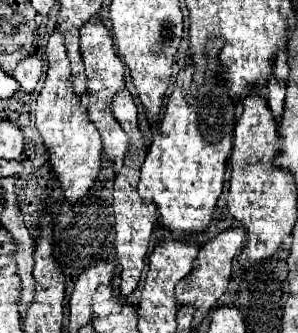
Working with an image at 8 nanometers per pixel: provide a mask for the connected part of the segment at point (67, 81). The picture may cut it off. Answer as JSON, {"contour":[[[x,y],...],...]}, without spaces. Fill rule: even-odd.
{"contour":[[[54,30],[48,46],[46,46],[46,58],[48,58],[48,70],[44,78],[44,86],[36,98],[36,112],[34,122],[48,146],[52,168],[62,184],[66,200],[72,204],[80,196],[84,196],[92,184],[96,182],[96,176],[100,172],[100,156],[102,156],[102,140],[88,118],[88,110],[82,106],[80,96],[76,96],[70,76],[70,62],[64,48],[64,36],[62,32]]]}

